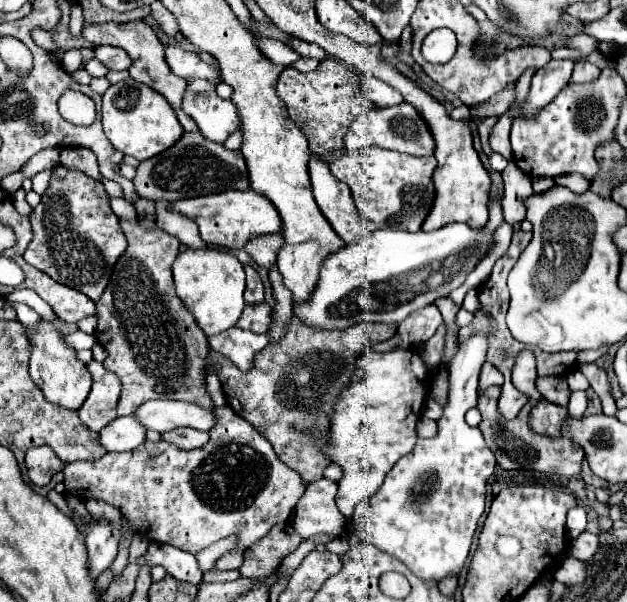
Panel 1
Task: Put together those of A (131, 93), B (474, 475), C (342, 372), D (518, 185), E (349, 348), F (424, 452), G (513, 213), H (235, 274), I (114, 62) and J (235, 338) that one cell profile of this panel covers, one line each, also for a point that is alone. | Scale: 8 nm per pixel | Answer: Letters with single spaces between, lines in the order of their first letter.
A
B F
C E
D G
H
I
J

